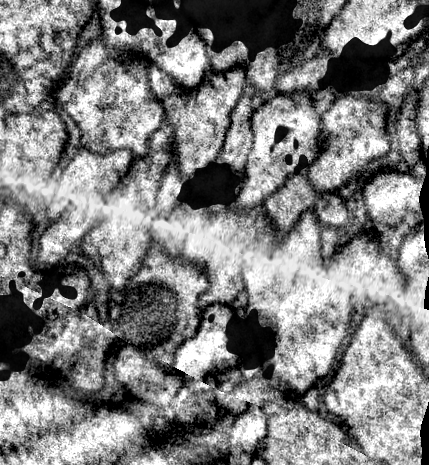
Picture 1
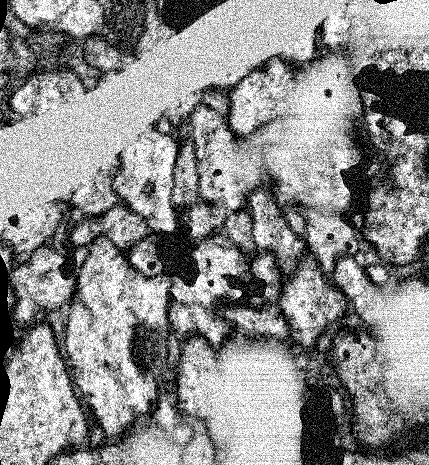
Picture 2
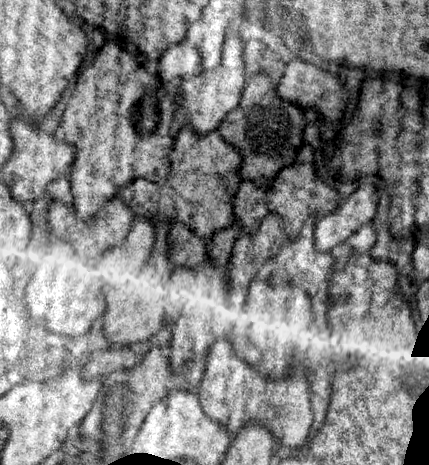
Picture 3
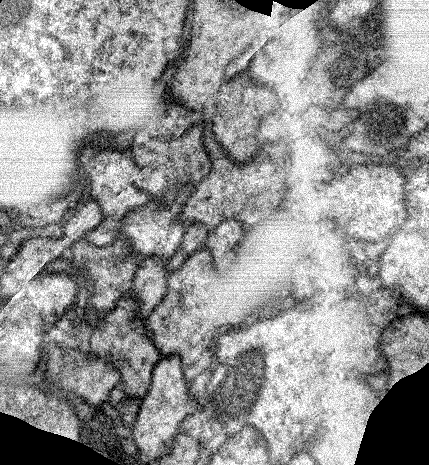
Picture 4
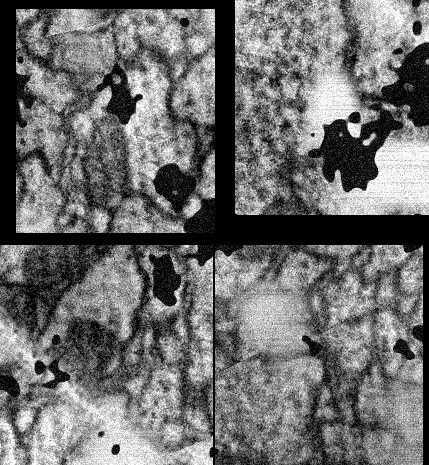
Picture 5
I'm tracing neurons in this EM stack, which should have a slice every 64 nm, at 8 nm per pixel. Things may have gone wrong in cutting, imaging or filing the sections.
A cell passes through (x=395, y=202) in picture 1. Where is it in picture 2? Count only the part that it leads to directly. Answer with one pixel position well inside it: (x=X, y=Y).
(x=28, y=221)

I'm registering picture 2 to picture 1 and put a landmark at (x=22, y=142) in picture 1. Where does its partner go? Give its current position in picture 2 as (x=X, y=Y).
(x=402, y=214)

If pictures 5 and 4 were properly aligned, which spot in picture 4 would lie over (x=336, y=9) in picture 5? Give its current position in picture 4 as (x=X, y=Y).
(x=176, y=17)

